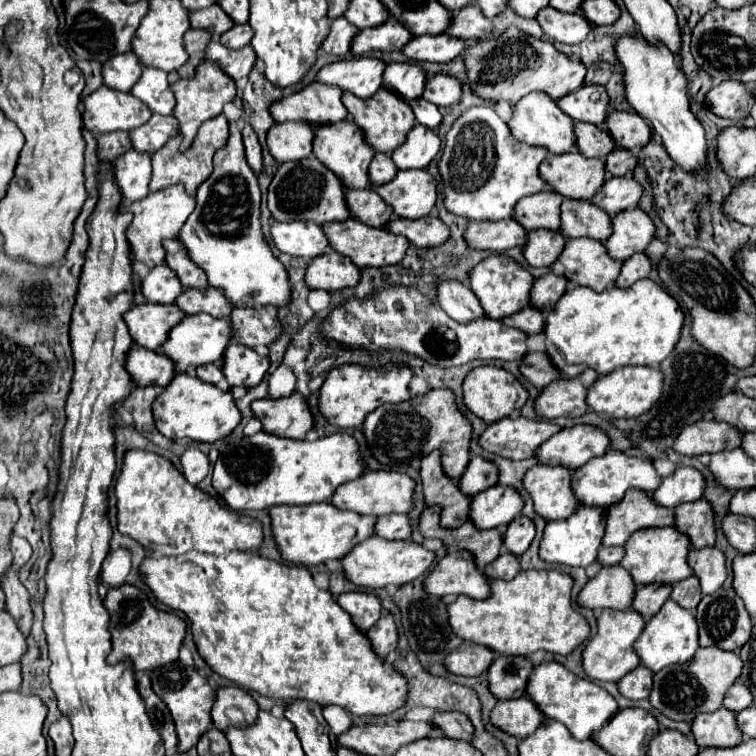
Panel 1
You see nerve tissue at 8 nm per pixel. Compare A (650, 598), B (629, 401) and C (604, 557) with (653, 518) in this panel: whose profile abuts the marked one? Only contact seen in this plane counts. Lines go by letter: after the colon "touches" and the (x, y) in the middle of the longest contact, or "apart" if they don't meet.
A: apart
B: apart
C: touches (611, 546)

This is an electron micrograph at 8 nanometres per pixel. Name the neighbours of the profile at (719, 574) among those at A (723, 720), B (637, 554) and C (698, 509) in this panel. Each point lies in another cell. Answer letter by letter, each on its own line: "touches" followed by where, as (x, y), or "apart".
A: apart
B: touches (687, 561)
C: touches (702, 547)

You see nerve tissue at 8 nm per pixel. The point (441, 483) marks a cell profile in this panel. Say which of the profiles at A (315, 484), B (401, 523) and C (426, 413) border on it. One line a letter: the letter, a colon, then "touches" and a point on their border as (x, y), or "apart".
A: apart
B: apart
C: touches (440, 464)

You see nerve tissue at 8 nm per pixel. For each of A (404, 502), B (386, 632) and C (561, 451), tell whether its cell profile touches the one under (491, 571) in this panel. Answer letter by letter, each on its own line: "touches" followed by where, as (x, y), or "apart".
A: apart
B: apart
C: apart

